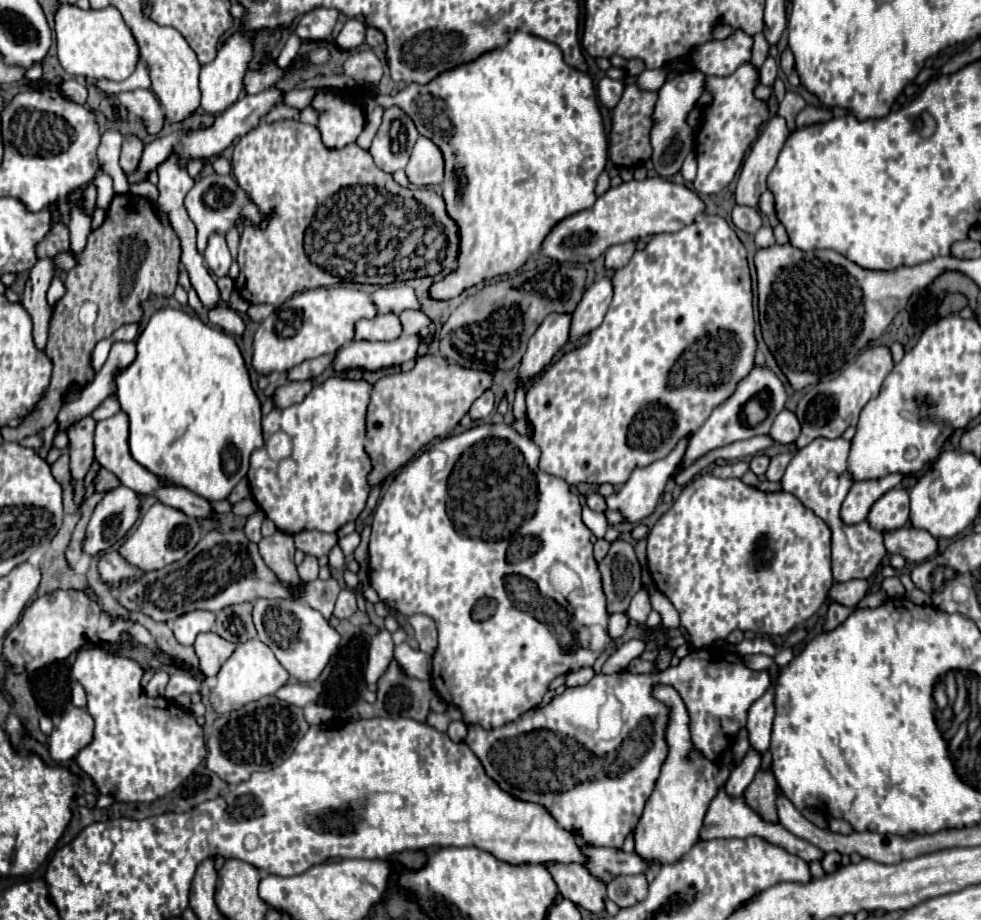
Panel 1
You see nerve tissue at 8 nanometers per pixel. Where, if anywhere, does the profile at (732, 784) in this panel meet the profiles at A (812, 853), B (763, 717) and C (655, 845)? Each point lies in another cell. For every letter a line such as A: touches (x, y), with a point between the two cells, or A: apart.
A: touches (730, 796)
B: touches (756, 750)
C: touches (727, 778)

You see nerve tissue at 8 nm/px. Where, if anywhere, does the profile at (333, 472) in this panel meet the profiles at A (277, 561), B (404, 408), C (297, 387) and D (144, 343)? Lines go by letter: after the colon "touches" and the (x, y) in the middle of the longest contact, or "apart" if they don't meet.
A: touches (285, 532)
B: touches (366, 438)
C: touches (295, 403)
D: touches (249, 459)

